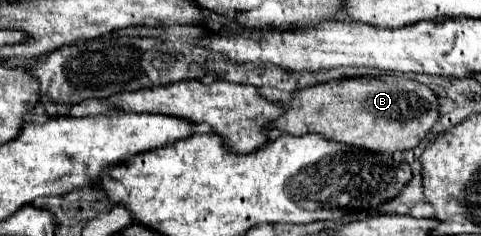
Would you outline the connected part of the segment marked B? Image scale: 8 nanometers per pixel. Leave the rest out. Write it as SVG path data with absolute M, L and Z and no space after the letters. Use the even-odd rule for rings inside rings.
M403 75L353 77L325 81L297 91L285 105L285 117L277 119L277 129L291 135L319 133L325 139L341 141L375 153L409 151L417 147L439 121L439 97L427 85Z

